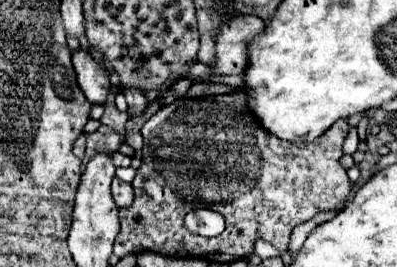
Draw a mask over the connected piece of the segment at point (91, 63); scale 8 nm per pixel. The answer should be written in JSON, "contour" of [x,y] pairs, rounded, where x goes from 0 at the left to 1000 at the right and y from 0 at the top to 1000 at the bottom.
{"contour":[[[212,184],[181,199],[181,243],[196,281],[196,318],[217,371],[232,386],[267,386],[272,333],[277,333],[277,273],[272,258],[237,228]]]}

